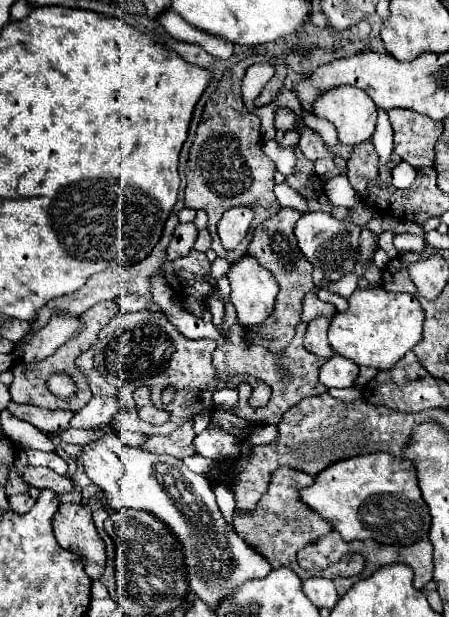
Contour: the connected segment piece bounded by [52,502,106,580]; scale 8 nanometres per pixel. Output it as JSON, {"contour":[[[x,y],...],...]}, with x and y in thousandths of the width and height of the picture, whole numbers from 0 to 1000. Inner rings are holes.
{"contour":[[[134,817],[120,833],[120,869],[129,882],[147,891],[160,891],[192,921],[192,930],[205,940],[218,940],[236,914],[232,875],[214,862],[205,846],[205,827],[192,817]]]}

